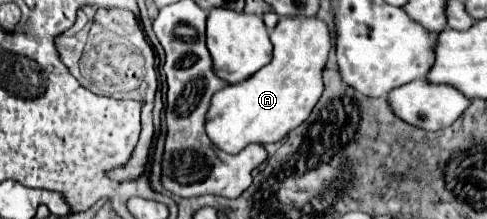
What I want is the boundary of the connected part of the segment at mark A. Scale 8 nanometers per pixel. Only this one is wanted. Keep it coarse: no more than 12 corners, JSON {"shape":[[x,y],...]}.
{"shape":[[281,17],[273,61],[223,87],[207,137],[225,153],[281,141],[323,93],[331,35]]}

